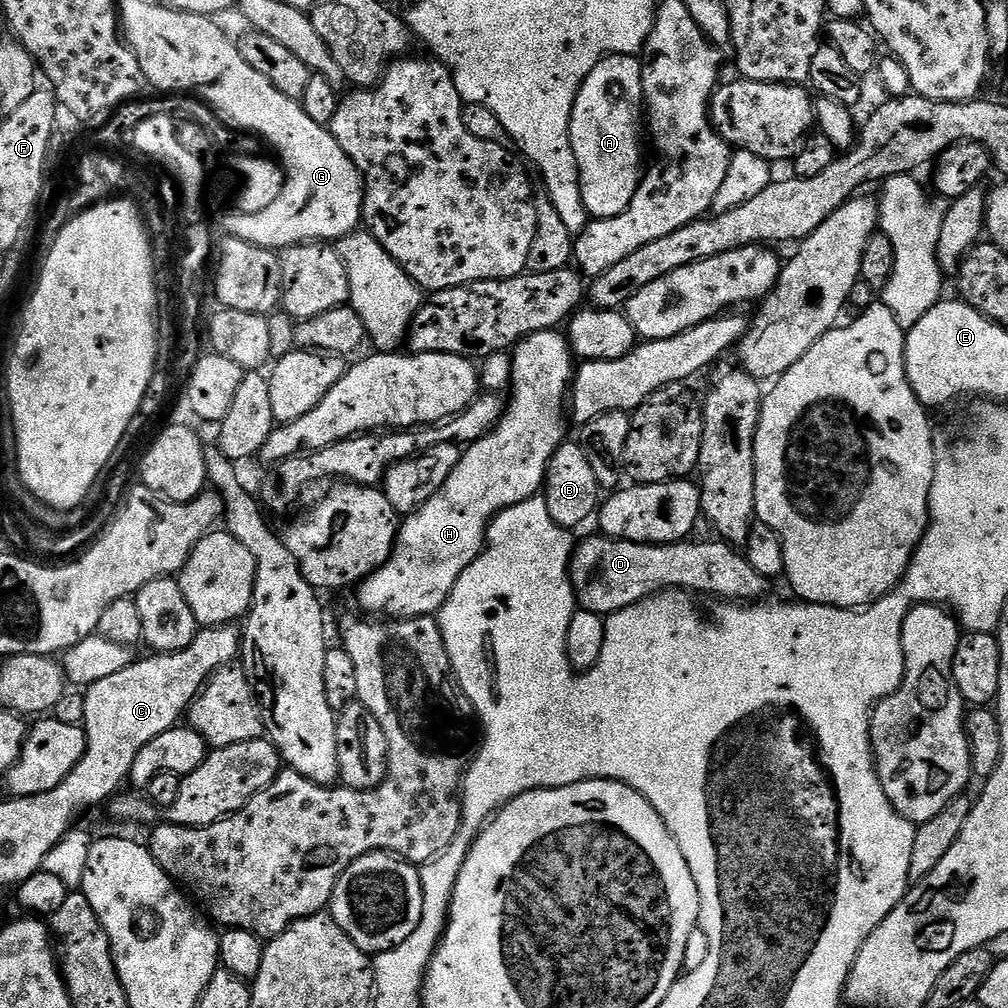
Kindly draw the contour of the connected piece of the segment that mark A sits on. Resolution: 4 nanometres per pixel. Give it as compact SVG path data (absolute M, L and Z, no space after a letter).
M604 56L598 62L598 66L594 66L594 70L590 70L590 74L586 74L586 82L582 82L582 86L578 90L576 101L574 102L574 110L570 118L570 142L574 150L574 158L578 162L582 202L586 206L589 217L597 220L614 218L618 214L622 214L626 210L626 206L630 206L630 202L634 198L634 194L638 190L642 179L642 167L640 168L640 128L642 132L642 121L645 119L645 116L646 109L644 106L644 91L642 90L641 61L636 56Z

